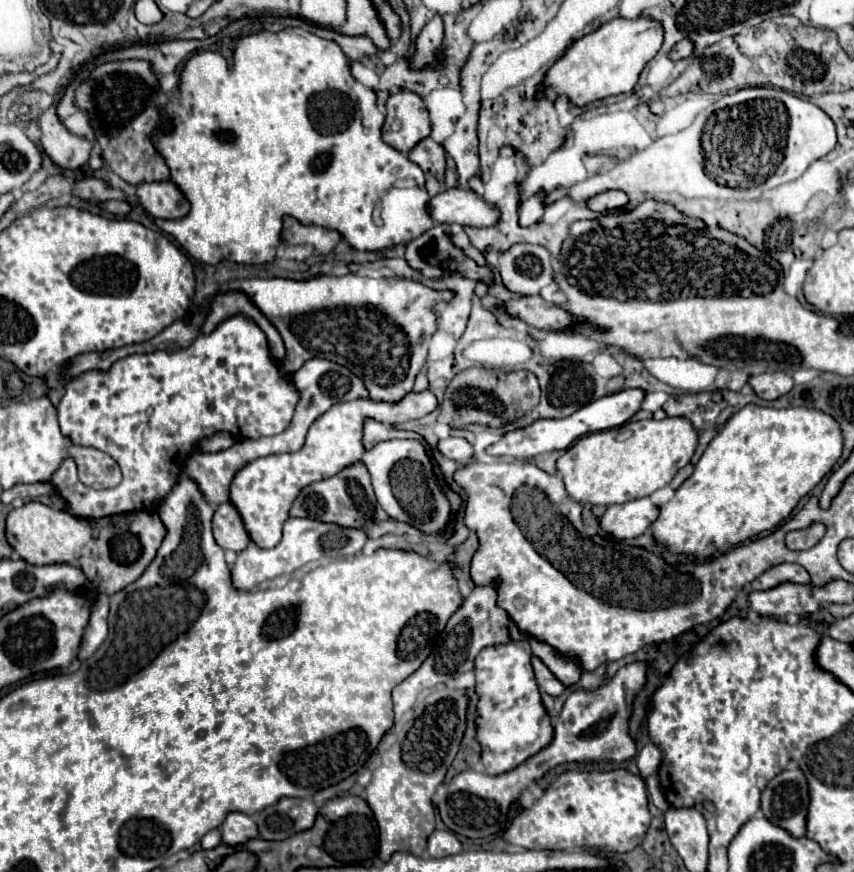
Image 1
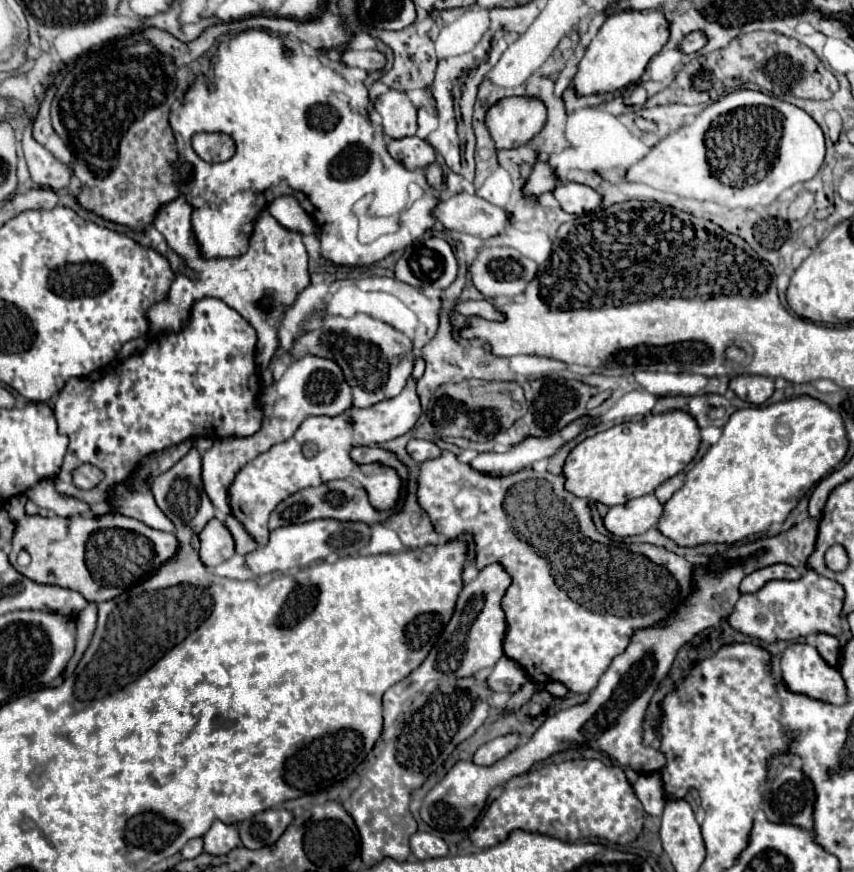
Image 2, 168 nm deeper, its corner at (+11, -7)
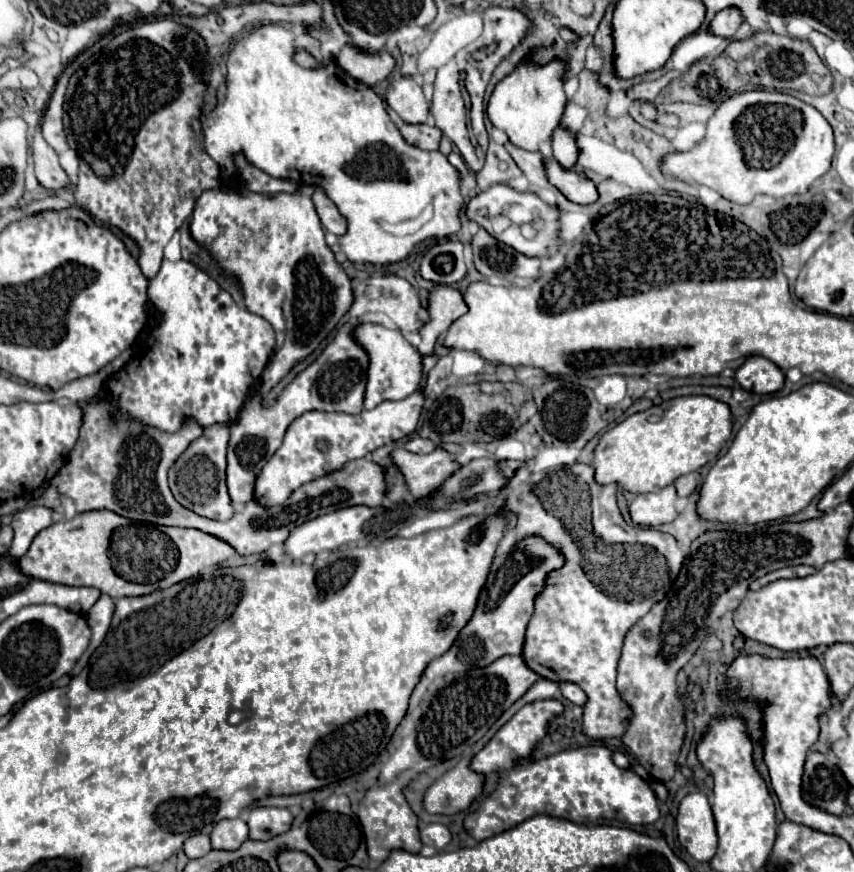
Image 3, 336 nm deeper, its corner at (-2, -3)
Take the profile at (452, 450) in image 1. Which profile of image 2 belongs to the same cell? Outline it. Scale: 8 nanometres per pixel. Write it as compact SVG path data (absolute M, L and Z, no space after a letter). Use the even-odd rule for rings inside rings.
M412 439L406 449L414 457L414 461L418 461L418 463L424 463L426 459L436 459L442 453L442 449L436 443L422 441L422 439Z

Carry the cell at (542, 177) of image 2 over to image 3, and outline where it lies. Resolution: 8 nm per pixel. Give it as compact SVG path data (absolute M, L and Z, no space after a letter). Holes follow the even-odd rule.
M559 125L559 127L553 131L551 145L553 145L553 157L555 157L565 169L571 169L571 167L575 165L575 161L577 161L577 155L579 155L575 137L573 137L565 127Z

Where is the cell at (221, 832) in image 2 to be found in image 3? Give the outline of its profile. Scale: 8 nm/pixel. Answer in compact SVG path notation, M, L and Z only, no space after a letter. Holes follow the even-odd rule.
M223 819L211 831L213 849L239 849L247 839L247 823L243 819Z

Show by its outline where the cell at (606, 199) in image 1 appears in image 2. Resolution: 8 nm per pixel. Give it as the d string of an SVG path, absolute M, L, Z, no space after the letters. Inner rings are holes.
M580 183L558 185L552 193L560 201L562 209L572 215L584 215L584 211L590 213L602 203L602 195L598 191Z

